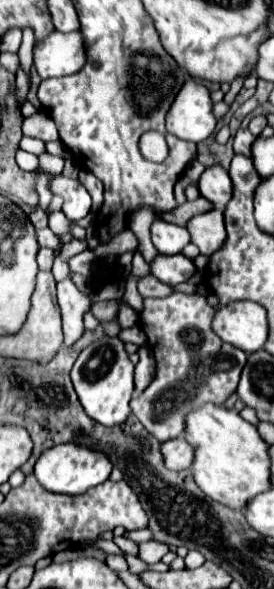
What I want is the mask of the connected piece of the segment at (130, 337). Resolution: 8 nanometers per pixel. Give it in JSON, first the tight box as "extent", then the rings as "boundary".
{"extent":[118,325,146,345],"boundary":[[[140,325],[130,327],[130,329],[122,329],[118,337],[120,337],[124,343],[136,343],[136,345],[144,345],[144,343],[146,343],[146,337],[144,337],[144,331],[140,329]]]}

